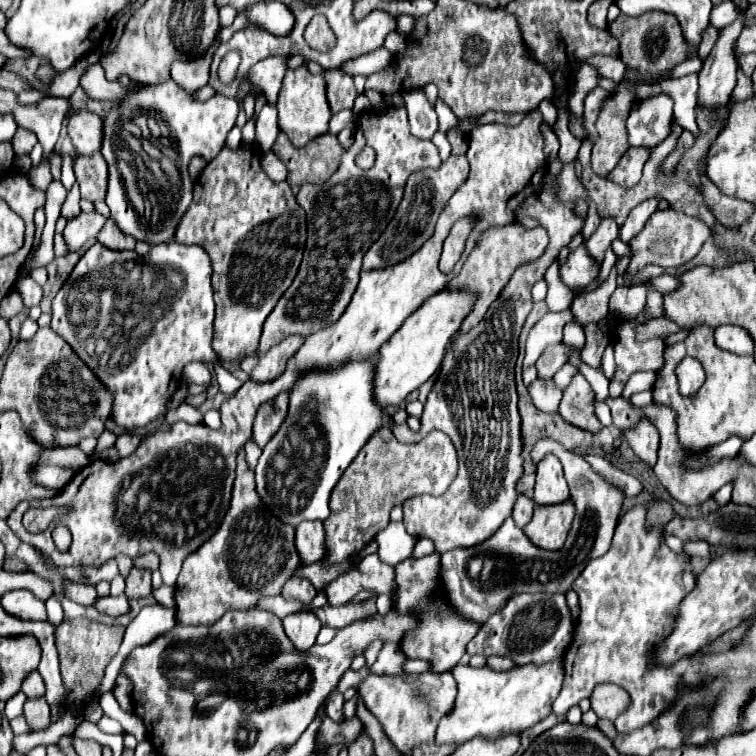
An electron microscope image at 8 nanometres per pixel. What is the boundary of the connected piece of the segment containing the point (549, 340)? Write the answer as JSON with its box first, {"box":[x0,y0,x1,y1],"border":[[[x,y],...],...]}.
{"box":[524,309,574,367],"border":[[[570,309],[560,311],[560,313],[546,313],[530,331],[528,341],[526,341],[526,357],[524,357],[524,367],[536,363],[544,347],[562,343],[562,329],[566,323],[574,321],[574,315]]]}

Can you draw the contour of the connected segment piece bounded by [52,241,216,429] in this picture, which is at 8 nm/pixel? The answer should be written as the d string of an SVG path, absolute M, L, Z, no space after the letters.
M172 241L172 243L162 243L162 245L152 247L148 257L150 255L152 255L152 259L148 265L158 267L158 271L164 271L164 279L162 279L162 275L158 275L160 277L158 283L164 291L160 291L160 297L158 297L160 301L138 301L138 317L128 315L128 311L124 311L122 297L118 293L114 293L114 299L112 299L114 303L108 301L110 305L104 303L106 307L100 303L100 309L106 311L104 315L102 313L100 315L86 315L86 299L84 299L84 303L80 303L80 307L76 307L76 325L70 321L68 287L74 285L76 281L80 281L84 277L92 277L92 275L96 275L96 279L104 279L114 271L116 271L114 275L118 275L118 271L122 271L122 275L116 277L114 287L116 289L124 287L124 263L116 263L116 267L110 267L112 265L112 251L106 247L100 247L100 243L94 243L84 253L84 257L78 261L78 265L72 271L70 281L60 289L60 293L52 301L52 329L62 339L66 339L66 343L70 343L70 347L76 351L76 355L112 391L112 395L114 395L112 419L124 429L140 429L140 427L154 423L158 417L166 415L166 401L180 387L182 369L192 361L210 363L216 357L216 353L212 351L212 345L210 345L212 343L212 323L214 323L214 299L212 299L212 263L210 263L206 251L198 245L182 245L182 243Z

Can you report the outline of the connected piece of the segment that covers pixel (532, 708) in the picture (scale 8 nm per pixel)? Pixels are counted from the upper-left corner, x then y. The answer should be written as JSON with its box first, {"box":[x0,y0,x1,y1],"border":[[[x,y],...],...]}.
{"box":[436,659,564,745],"border":[[[560,659],[552,663],[528,663],[516,665],[510,671],[492,671],[490,667],[472,669],[456,665],[452,669],[460,691],[450,715],[446,715],[436,733],[438,743],[456,743],[462,745],[472,737],[498,737],[506,733],[520,733],[538,721],[546,719],[552,713],[552,703],[560,693],[564,667]]]}

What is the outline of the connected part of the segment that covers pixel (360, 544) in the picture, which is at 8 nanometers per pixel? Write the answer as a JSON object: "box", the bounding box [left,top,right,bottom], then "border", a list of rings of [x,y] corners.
{"box":[324,427,458,563],"border":[[[384,427],[384,429],[376,431],[376,435],[372,435],[372,439],[364,445],[364,451],[360,451],[360,455],[352,461],[352,467],[348,467],[348,471],[344,471],[344,475],[340,477],[340,483],[336,483],[336,491],[332,491],[330,517],[324,521],[326,543],[328,543],[328,551],[330,551],[326,563],[342,563],[346,559],[356,557],[378,535],[378,531],[388,525],[390,509],[396,503],[404,503],[408,497],[422,495],[422,493],[442,495],[454,481],[456,471],[458,471],[456,449],[444,433],[432,431],[420,443],[402,445],[396,441],[396,437],[392,435],[390,429]]]}

